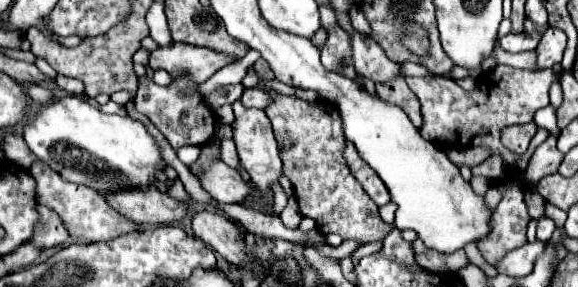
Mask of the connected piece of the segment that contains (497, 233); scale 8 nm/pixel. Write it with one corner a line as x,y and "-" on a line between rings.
506,187
504,197
492,215
492,231
488,239
478,241
483,258
495,265
502,255
526,243
526,225
530,215
524,205
522,187

